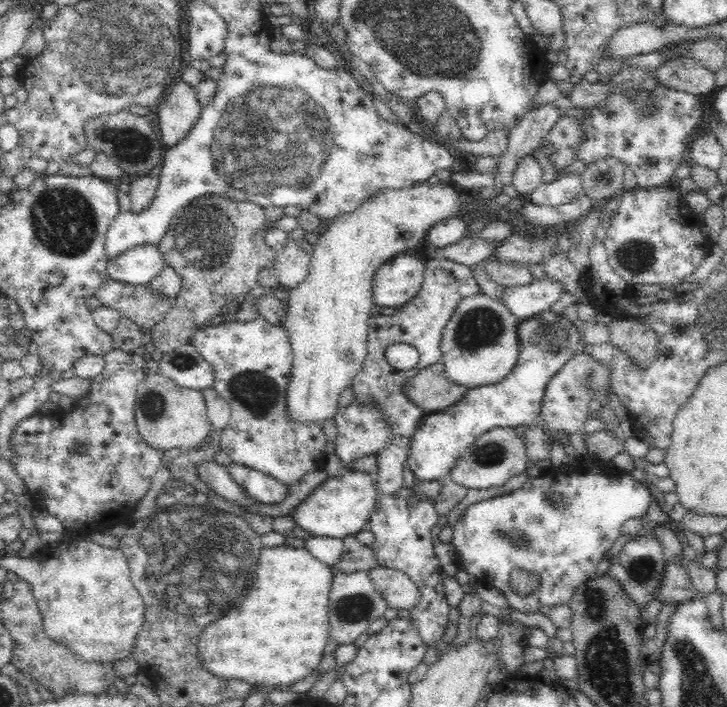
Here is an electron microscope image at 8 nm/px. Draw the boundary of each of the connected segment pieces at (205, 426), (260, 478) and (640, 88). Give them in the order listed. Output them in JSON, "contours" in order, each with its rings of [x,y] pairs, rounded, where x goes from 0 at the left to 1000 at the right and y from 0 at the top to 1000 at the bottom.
{"contours":[[[[219,526],[204,528],[199,537],[190,546],[184,586],[195,625],[223,639],[237,634],[250,634],[253,639],[270,635],[279,628],[293,608],[292,598],[285,590],[285,574],[278,554],[248,547]]],[[[319,653],[311,663],[319,672],[319,678],[338,694],[341,707],[349,706],[360,713],[380,713],[399,699],[393,685],[349,662]]],[[[856,98],[839,110],[824,110],[836,123],[836,136],[825,147],[814,147],[812,153],[791,153],[795,168],[801,168],[801,201],[792,209],[792,223],[809,232],[827,223],[845,222],[865,235],[876,253],[876,263],[886,267],[916,263],[920,256],[930,256],[928,240],[946,218],[946,197],[960,178],[968,175],[968,147],[963,134],[935,130],[927,124],[916,124],[904,117],[898,105],[901,99]]]]}

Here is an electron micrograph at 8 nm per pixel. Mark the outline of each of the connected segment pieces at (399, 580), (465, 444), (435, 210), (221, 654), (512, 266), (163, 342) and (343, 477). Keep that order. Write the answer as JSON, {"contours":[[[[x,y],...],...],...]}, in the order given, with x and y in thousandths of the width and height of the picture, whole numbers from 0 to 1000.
{"contours":[[[[517,802],[506,808],[509,820],[523,844],[528,844],[534,859],[546,863],[564,863],[578,846],[578,833],[569,822],[553,808],[542,803]]],[[[757,440],[715,453],[714,502],[699,532],[684,543],[653,547],[635,566],[586,586],[567,615],[558,655],[574,680],[616,675],[631,645],[659,618],[682,604],[708,605],[739,600],[748,607],[743,588],[751,546],[770,521],[798,498],[798,471],[788,455]]],[[[580,257],[564,266],[523,269],[512,274],[509,283],[501,283],[501,289],[495,289],[495,294],[490,294],[484,303],[468,303],[446,313],[443,325],[437,328],[437,342],[431,347],[424,392],[407,407],[395,410],[395,444],[388,461],[396,474],[403,501],[402,540],[396,543],[393,557],[399,594],[446,601],[448,594],[459,591],[468,557],[484,545],[505,502],[505,454],[517,441],[512,399],[520,379],[541,364],[571,352],[594,318],[622,306],[627,308],[634,294],[633,272],[622,260],[605,257],[594,263]]],[[[403,771],[363,774],[355,786],[349,829],[336,854],[285,883],[272,904],[272,935],[281,946],[308,962],[325,960],[351,972],[392,972],[426,956],[443,934],[451,908],[451,840],[458,820],[457,805],[426,784],[421,775]]],[[[666,368],[663,371],[667,388],[692,407],[710,406],[732,400],[733,393],[729,382],[721,373],[693,369]]],[[[281,276],[237,310],[217,352],[228,375],[237,376],[249,392],[250,403],[238,436],[208,468],[212,492],[227,499],[259,485],[270,465],[304,446],[319,424],[356,403],[356,386],[380,369],[378,355],[363,341],[369,318],[363,296],[341,284]]],[[[477,665],[461,675],[450,675],[400,726],[407,744],[424,751],[426,757],[472,762],[490,757],[503,747],[509,728],[517,719],[519,690],[514,689],[512,665]]]]}

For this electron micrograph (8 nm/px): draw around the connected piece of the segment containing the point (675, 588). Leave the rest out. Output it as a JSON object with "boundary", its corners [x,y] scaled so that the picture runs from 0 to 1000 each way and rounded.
{"boundary":[[[927,793],[915,798],[902,846],[913,851],[952,849],[960,843],[960,833],[949,823],[945,802],[937,802]]]}

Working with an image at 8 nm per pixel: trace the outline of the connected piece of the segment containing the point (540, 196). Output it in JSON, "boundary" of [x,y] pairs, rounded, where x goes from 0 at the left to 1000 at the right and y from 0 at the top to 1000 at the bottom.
{"boundary":[[[781,245],[780,248],[769,248],[759,257],[747,257],[732,274],[725,276],[721,284],[741,290],[768,291],[792,283],[798,273],[801,273],[798,248]]]}

